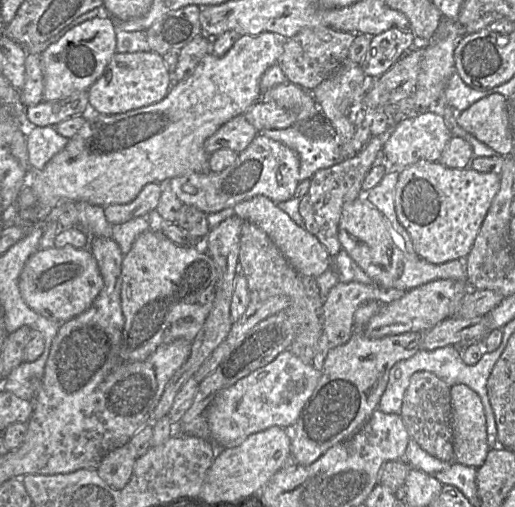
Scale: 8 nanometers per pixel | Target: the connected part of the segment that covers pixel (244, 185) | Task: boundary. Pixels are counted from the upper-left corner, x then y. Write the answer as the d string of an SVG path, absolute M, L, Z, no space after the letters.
M258 134L245 150L238 153L236 161L221 172L188 173L170 179L176 197L206 215L233 208L237 203L255 196L266 196L276 204L295 197L299 185L300 160L287 146Z

